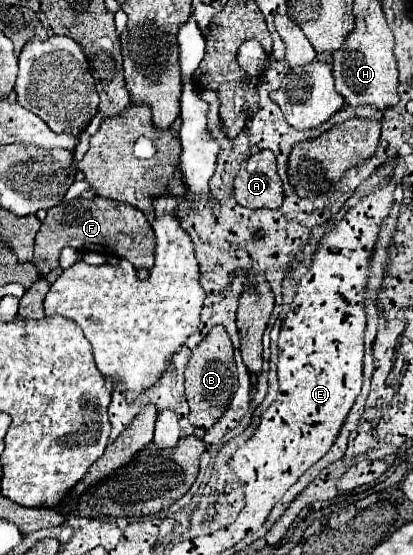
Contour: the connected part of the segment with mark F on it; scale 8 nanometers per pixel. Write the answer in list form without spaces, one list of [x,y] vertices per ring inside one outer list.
[[[85,192],[83,196],[71,200],[71,202],[61,202],[53,208],[47,210],[47,218],[43,220],[39,232],[37,232],[37,238],[35,238],[35,256],[37,256],[37,262],[41,262],[39,270],[45,274],[47,270],[53,270],[57,266],[57,260],[59,260],[59,252],[65,248],[65,246],[71,246],[75,250],[79,250],[81,254],[83,252],[91,252],[91,250],[97,250],[105,256],[117,256],[117,258],[125,258],[129,260],[135,268],[141,268],[141,270],[151,270],[153,268],[153,230],[151,230],[151,224],[147,222],[145,214],[137,208],[133,208],[131,204],[125,204],[125,202],[117,202],[117,200],[109,200],[109,198],[101,198],[101,196],[93,196],[91,192]]]

